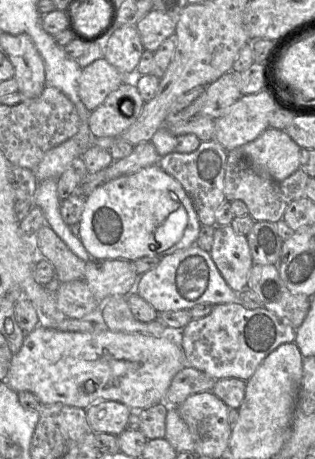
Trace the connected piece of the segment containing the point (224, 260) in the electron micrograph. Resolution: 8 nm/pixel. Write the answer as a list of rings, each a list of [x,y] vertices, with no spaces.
[[[231,225],[216,226],[209,254],[232,290],[247,288],[253,266],[247,236],[237,233]]]

